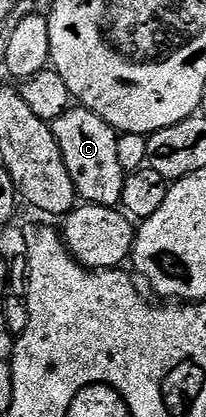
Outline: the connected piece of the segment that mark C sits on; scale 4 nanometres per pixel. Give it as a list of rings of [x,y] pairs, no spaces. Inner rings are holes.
[[[79,105],[69,106],[62,117],[51,120],[50,126],[62,149],[62,157],[70,169],[79,198],[88,205],[119,208],[126,172],[118,159],[118,133],[109,123],[102,121],[102,117]]]

